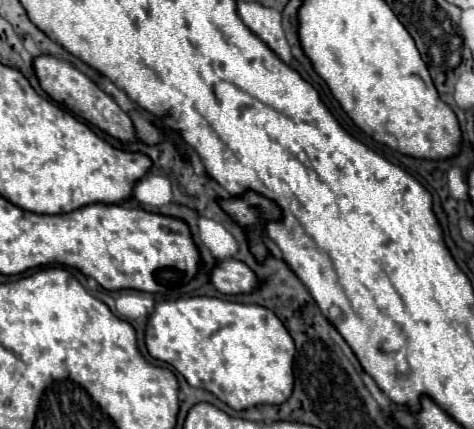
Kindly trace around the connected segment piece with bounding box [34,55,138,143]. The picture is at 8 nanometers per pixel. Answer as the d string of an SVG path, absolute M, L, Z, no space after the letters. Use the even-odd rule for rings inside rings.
M42 55L42 57L36 57L34 59L34 69L36 69L36 75L40 79L40 85L42 89L60 105L64 105L68 111L74 111L76 117L96 125L100 131L108 133L110 137L118 139L120 143L134 143L138 141L136 137L136 129L132 125L132 119L128 113L124 113L116 101L106 95L90 77L86 77L82 71L78 71L74 65L62 61L62 59L56 59L52 55Z

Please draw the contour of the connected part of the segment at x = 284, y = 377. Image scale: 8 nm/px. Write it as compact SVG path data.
M200 295L162 301L146 321L146 349L154 359L172 365L192 387L212 391L236 411L262 403L284 403L292 393L292 361L296 353L294 341L282 321L270 309L260 305Z

